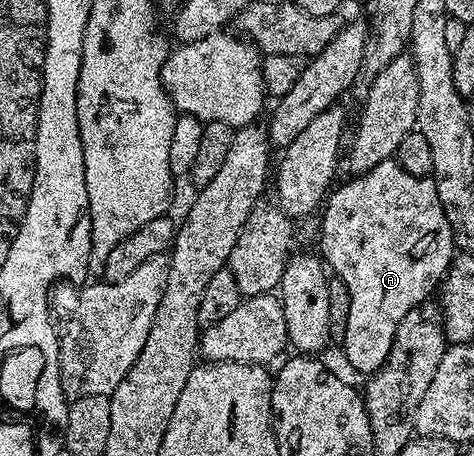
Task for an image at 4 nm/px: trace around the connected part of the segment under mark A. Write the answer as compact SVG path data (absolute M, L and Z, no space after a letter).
M396 158L383 161L379 165L375 165L375 169L371 169L367 173L350 178L350 183L345 183L337 192L334 190L332 194L325 199L321 215L321 251L324 262L327 264L328 270L332 272L336 278L343 281L343 285L347 285L347 293L351 293L351 317L347 317L347 329L343 346L345 346L345 359L357 371L365 371L364 373L372 373L387 361L387 353L391 353L391 341L395 341L395 329L399 329L399 321L403 321L403 317L407 317L407 313L418 310L422 306L421 303L429 294L434 294L435 288L438 286L439 280L444 276L445 270L449 267L449 262L453 260L455 248L453 246L453 234L451 233L451 225L447 225L447 217L443 213L443 205L439 205L439 193L435 189L435 181L428 175L412 175L407 173L401 166L397 164Z

